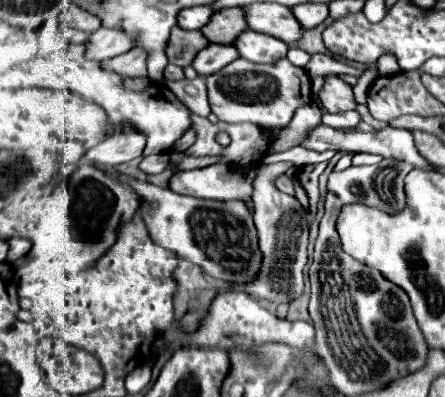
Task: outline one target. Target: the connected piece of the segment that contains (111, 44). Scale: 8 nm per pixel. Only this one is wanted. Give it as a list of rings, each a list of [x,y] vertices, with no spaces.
[[[99,28],[93,32],[85,44],[85,56],[89,60],[107,60],[113,56],[119,56],[127,50],[131,50],[131,38],[123,30],[111,30],[111,28]]]

